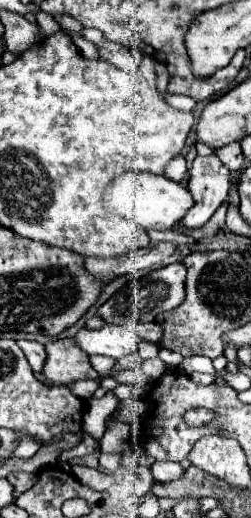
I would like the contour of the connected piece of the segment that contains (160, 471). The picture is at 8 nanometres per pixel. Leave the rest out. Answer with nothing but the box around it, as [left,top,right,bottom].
[151,462,185,482]

